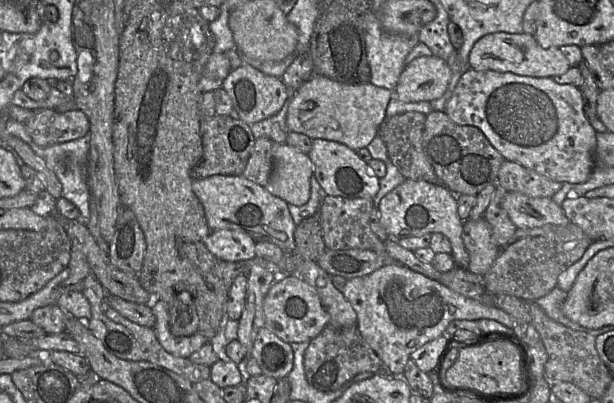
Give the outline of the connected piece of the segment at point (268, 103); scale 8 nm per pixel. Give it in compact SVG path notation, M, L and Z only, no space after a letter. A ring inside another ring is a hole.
M244 63L237 69L231 70L222 84L232 100L233 108L238 112L239 119L252 125L277 114L288 99L291 90L278 78L264 74L259 69Z

